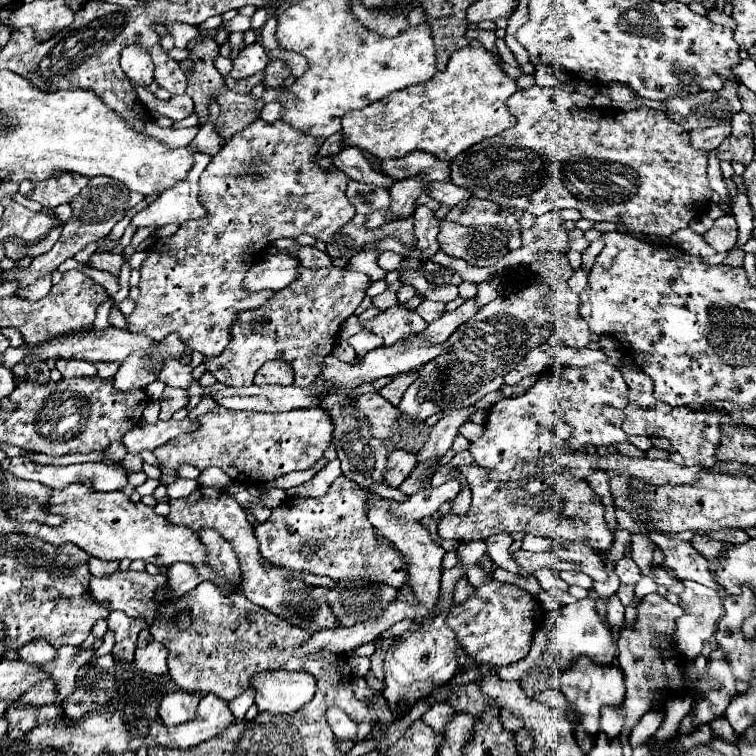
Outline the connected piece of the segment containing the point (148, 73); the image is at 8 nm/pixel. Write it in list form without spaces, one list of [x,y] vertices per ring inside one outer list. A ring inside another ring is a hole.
[[[125,46],[121,50],[121,68],[139,86],[147,86],[153,80],[153,60],[141,46]]]

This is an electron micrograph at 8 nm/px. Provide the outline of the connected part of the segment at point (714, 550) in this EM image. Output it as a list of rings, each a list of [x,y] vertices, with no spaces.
[[[696,534],[693,539],[693,546],[699,550],[701,556],[705,556],[709,562],[717,562],[719,556],[721,556],[721,550],[723,550],[723,542],[717,542],[717,540],[711,540],[705,534]]]

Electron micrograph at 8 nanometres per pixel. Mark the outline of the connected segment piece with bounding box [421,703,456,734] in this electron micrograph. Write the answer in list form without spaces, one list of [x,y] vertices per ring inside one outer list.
[[[435,703],[422,716],[421,720],[430,726],[436,733],[443,732],[444,724],[456,712],[447,704]]]

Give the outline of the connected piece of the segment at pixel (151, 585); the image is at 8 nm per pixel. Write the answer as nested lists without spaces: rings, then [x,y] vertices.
[[[115,572],[113,576],[91,576],[89,580],[89,594],[93,596],[93,600],[97,600],[97,604],[109,608],[109,612],[121,610],[127,616],[141,616],[145,618],[147,624],[153,622],[155,618],[155,610],[157,610],[157,600],[153,600],[153,594],[157,590],[165,590],[165,574],[157,574],[157,576],[149,576],[147,572]]]

